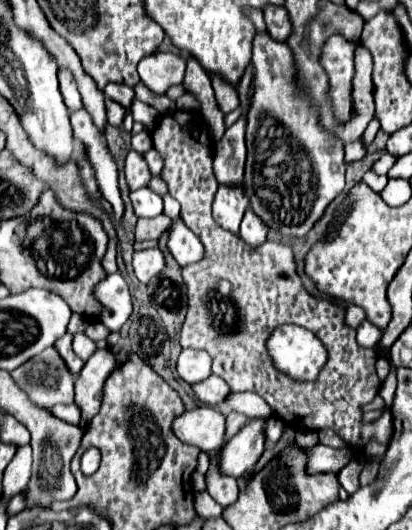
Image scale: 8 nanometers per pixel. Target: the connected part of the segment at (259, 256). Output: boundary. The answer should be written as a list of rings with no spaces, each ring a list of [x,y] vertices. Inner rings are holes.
[[[176,110],[172,114],[162,114],[156,120],[156,126],[152,128],[150,136],[152,136],[154,148],[160,152],[162,160],[164,160],[164,168],[160,172],[160,178],[164,178],[164,182],[168,184],[170,196],[180,202],[180,206],[182,206],[180,218],[186,220],[186,226],[204,244],[204,258],[196,264],[182,268],[182,278],[188,288],[188,312],[186,312],[186,320],[184,320],[182,332],[180,332],[180,346],[206,350],[212,356],[212,372],[216,376],[220,376],[230,386],[232,392],[244,392],[244,390],[258,392],[268,402],[268,406],[274,410],[274,414],[278,418],[282,418],[288,426],[292,426],[294,430],[308,430],[310,432],[310,430],[330,428],[352,450],[356,450],[360,454],[364,452],[364,448],[372,440],[388,446],[392,437],[391,412],[384,412],[382,418],[374,420],[374,422],[364,422],[364,412],[362,412],[362,406],[372,402],[380,390],[380,378],[374,368],[374,364],[378,360],[378,352],[374,348],[362,348],[356,342],[356,330],[344,324],[344,308],[336,306],[328,298],[310,296],[308,292],[304,292],[302,282],[296,274],[292,250],[286,244],[268,240],[260,248],[248,248],[248,244],[244,244],[244,240],[240,240],[240,236],[220,228],[214,222],[210,206],[212,206],[214,194],[218,190],[218,180],[212,172],[212,140],[210,140],[208,126],[204,124],[204,118],[198,112],[184,112],[184,110]],[[184,114],[190,116],[188,122],[182,120]],[[222,278],[232,284],[232,300],[236,306],[236,320],[232,324],[226,324],[224,320],[218,322],[206,308],[208,298],[214,296],[214,292],[218,290],[218,282]],[[280,324],[298,324],[302,328],[308,328],[326,346],[328,364],[324,366],[324,372],[320,372],[320,380],[316,380],[314,384],[292,384],[292,380],[288,380],[288,376],[280,376],[280,372],[276,372],[276,368],[272,368],[272,362],[268,360],[268,352],[266,352],[264,344],[266,344],[270,332]]]

